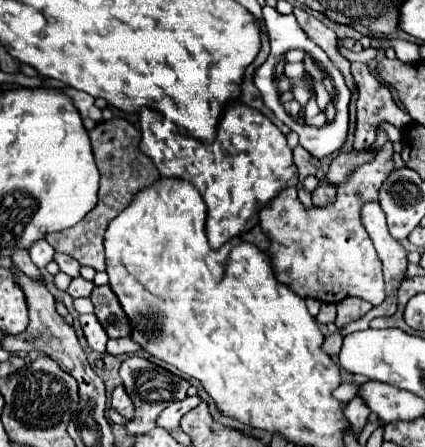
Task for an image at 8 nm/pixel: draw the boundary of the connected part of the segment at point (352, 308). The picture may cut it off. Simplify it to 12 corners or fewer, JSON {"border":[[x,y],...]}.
{"border":[[360,298],[338,302],[336,326],[362,318],[372,308]]}

